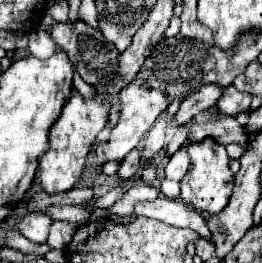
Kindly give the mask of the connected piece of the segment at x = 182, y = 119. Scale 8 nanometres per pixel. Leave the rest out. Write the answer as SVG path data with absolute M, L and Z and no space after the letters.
M208 83L206 87L200 87L200 91L196 91L196 93L192 93L190 97L184 99L180 111L178 111L176 117L174 117L174 123L176 123L176 125L184 125L184 123L188 123L190 119L194 119L198 113L202 113L202 111L214 107L216 101L220 99L222 91L224 91L224 89L222 89L222 87L216 87L214 83Z

